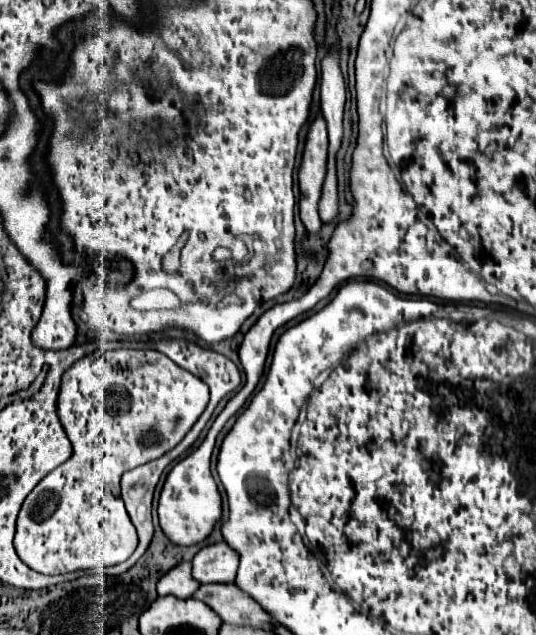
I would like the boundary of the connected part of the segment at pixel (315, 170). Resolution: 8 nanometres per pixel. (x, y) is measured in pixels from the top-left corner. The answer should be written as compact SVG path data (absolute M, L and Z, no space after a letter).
M318 114L308 128L304 154L298 170L298 186L300 186L298 214L306 230L312 234L318 232L322 226L322 220L318 216L318 200L326 176L326 152L328 152L326 122L322 114Z

